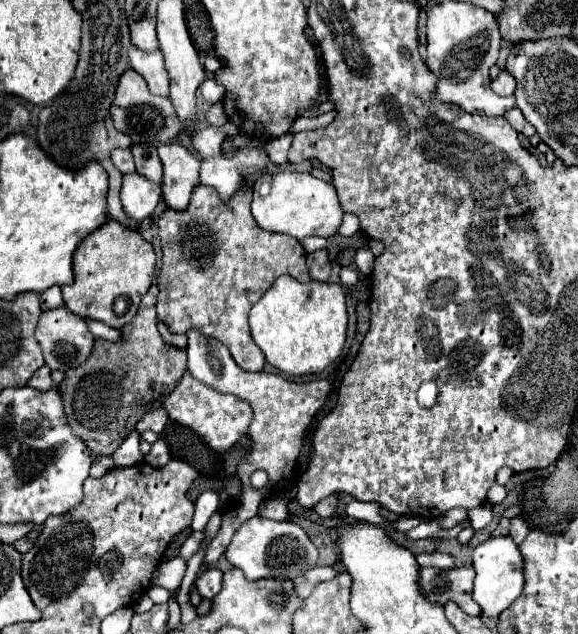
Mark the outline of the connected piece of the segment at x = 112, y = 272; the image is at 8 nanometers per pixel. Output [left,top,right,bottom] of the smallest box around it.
[60,221,156,329]

